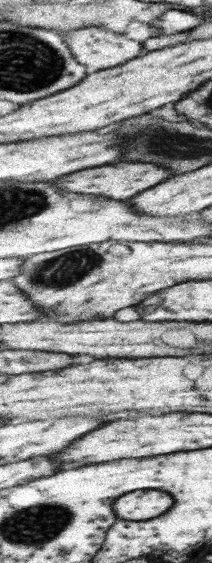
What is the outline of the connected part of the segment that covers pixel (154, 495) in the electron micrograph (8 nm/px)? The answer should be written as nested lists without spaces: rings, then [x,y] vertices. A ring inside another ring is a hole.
[[[159,489],[134,491],[119,497],[115,504],[115,513],[119,518],[134,521],[146,521],[163,516],[175,505],[168,492]]]

